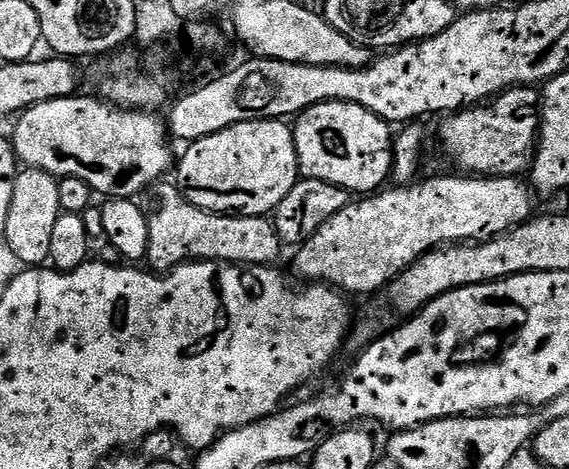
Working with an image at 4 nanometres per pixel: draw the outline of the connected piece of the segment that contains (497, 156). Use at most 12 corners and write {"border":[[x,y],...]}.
{"border":[[524,84],[442,119],[471,176],[514,178],[535,156],[541,94]]}

